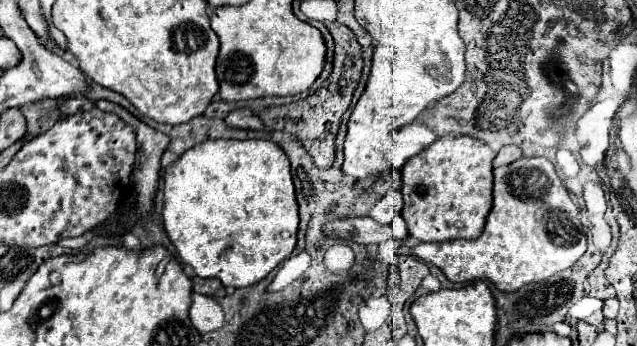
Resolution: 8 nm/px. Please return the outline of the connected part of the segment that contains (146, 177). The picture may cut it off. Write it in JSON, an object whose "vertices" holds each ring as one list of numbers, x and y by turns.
{"vertices":[[96,100,96,108,118,114,128,126,136,128,138,152,136,152,136,172,132,172,132,180,134,180,134,190,138,194,138,212,146,216,152,208,152,200,154,200,156,186,158,186,160,158,162,158,170,138,166,134,150,128,148,124,144,124,142,120,132,116,126,108,122,108,114,102]]}

